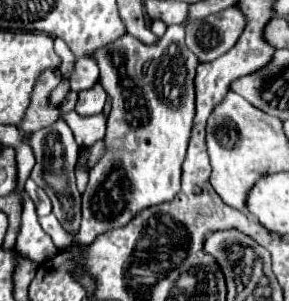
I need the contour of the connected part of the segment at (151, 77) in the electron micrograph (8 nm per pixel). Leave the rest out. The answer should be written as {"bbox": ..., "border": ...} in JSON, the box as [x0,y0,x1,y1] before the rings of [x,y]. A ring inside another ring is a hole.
{"bbox":[18,24,198,250],"border":[[[174,24],[168,26],[166,34],[154,46],[146,46],[126,34],[92,55],[100,66],[100,84],[112,98],[112,112],[108,117],[103,113],[82,117],[75,110],[62,112],[58,106],[50,106],[50,94],[61,81],[61,74],[51,68],[41,73],[32,104],[18,128],[34,132],[62,118],[70,125],[80,148],[87,148],[104,138],[108,150],[96,168],[92,168],[88,188],[82,194],[82,222],[78,233],[74,236],[67,233],[53,213],[40,218],[42,228],[59,250],[73,241],[88,245],[100,234],[126,226],[140,210],[170,202],[180,192],[182,162],[196,112],[194,72],[198,64],[198,58],[184,44],[184,36],[184,24]],[[146,60],[150,60],[150,68],[142,74],[142,64]]]}

